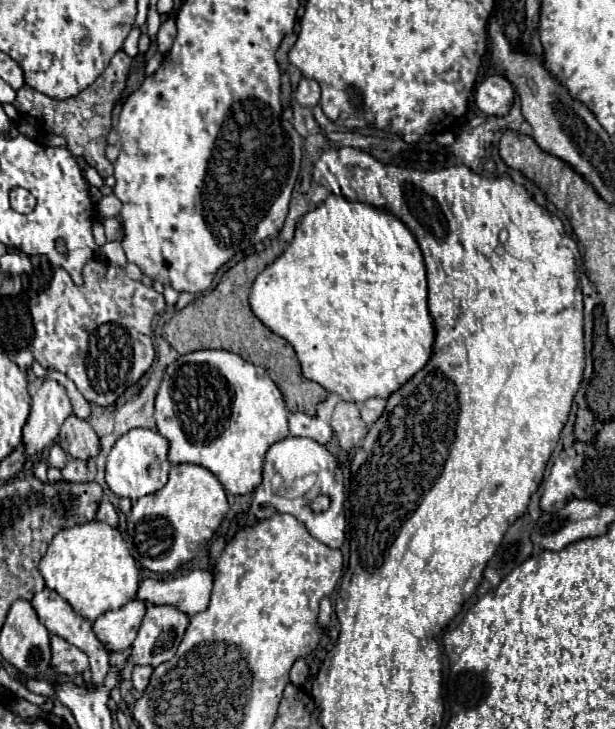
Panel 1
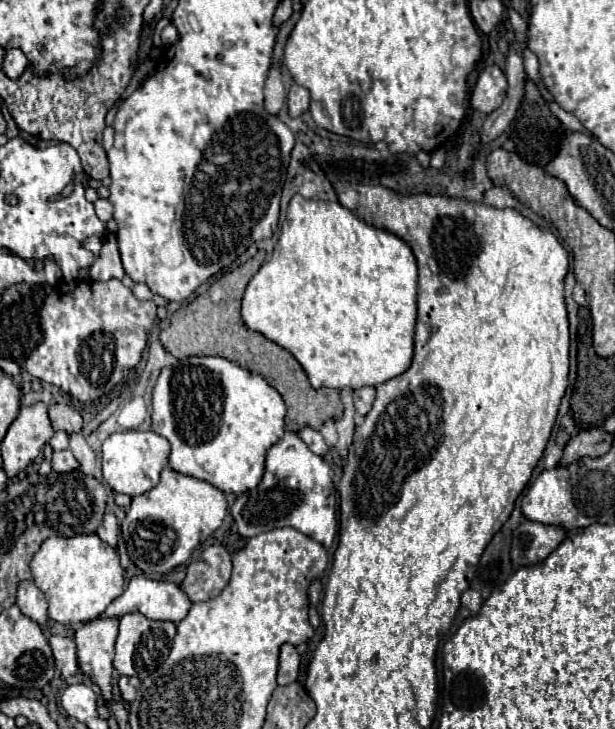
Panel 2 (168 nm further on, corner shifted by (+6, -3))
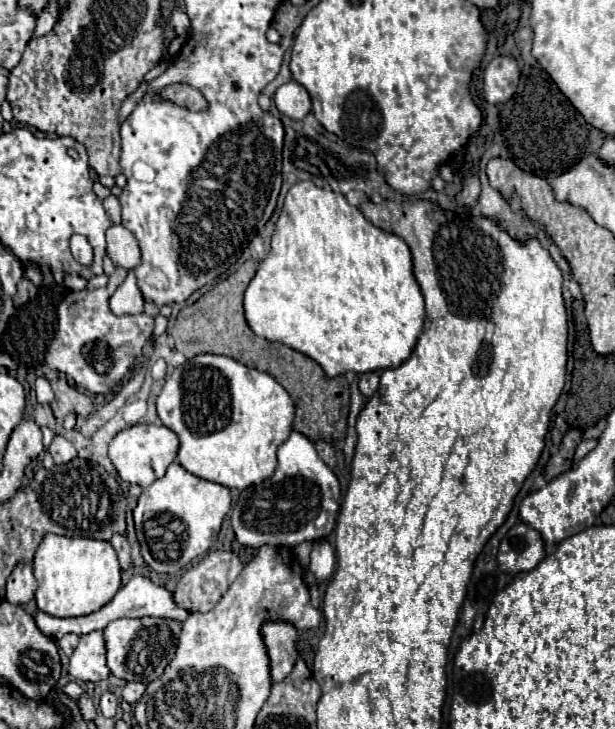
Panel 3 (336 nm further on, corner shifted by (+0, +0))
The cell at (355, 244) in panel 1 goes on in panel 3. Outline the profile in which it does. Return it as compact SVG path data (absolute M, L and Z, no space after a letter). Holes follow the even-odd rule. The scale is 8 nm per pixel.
M302 181L290 187L282 213L278 217L276 223L276 231L272 237L272 249L268 253L268 257L264 261L260 261L260 267L254 275L254 279L250 281L246 293L244 293L244 313L246 313L246 321L250 325L250 329L258 335L264 337L268 341L278 341L284 343L304 355L308 355L310 359L314 359L328 377L336 377L336 375L344 375L348 371L362 375L362 373L372 373L372 371L384 371L384 369L394 369L400 367L410 355L412 355L412 347L418 341L418 335L422 333L422 325L424 325L424 297L422 291L416 283L414 271L412 271L412 253L410 247L406 245L404 239L400 239L394 233L386 233L378 227L374 227L362 213L358 207L348 205L348 201L344 199L344 195L334 193L334 191L326 191L316 187L312 181Z

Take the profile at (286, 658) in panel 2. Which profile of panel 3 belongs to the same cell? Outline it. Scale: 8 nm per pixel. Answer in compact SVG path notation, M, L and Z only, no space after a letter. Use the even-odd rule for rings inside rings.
M280 621L264 625L264 641L272 661L272 681L284 681L298 659L296 651L296 629Z

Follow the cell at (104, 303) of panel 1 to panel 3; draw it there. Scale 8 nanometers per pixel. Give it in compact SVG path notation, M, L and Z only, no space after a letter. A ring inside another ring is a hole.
M118 267L116 273L110 275L106 287L70 291L58 305L58 331L48 347L46 365L52 371L64 373L76 387L82 387L88 393L110 391L126 375L154 331L154 317L148 313L114 315L110 311L108 301L124 279L126 269Z

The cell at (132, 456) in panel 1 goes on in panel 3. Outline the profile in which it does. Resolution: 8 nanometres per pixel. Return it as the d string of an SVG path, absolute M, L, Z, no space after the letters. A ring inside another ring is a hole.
M138 423L120 431L110 441L110 447L108 447L108 457L116 467L120 479L140 487L148 487L156 479L164 477L168 465L176 459L176 453L178 453L176 433L164 425L146 425L146 423Z

